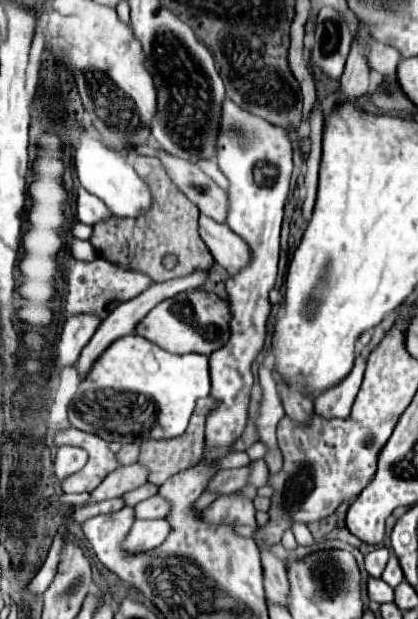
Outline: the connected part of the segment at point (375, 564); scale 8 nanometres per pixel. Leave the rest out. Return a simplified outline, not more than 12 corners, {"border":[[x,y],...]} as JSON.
{"border":[[387,545],[365,557],[365,569],[371,577],[381,577],[389,551]]}

